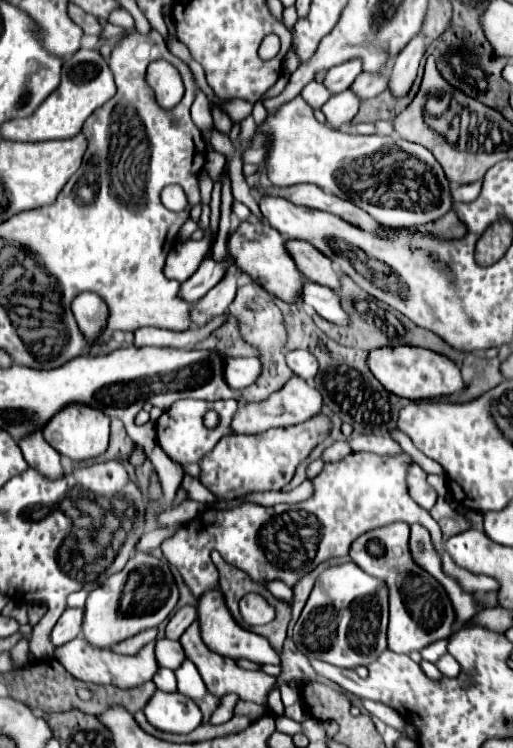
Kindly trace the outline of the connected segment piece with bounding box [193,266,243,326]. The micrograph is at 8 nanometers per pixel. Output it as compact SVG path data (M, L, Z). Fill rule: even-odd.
M231 268L225 272L223 280L213 286L195 306L197 310L193 310L193 322L197 322L197 326L203 326L211 316L223 314L227 310L227 306L233 302L235 298L235 290L237 290L237 280L243 276L241 268Z

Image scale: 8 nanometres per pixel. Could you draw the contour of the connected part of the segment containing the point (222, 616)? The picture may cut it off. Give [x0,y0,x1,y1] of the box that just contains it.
[197,590,281,664]

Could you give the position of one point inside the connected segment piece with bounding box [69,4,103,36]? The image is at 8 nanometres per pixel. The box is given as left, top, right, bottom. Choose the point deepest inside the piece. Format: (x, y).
(90, 24)

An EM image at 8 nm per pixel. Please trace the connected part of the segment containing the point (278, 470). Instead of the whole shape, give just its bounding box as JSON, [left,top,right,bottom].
[201,414,331,500]

